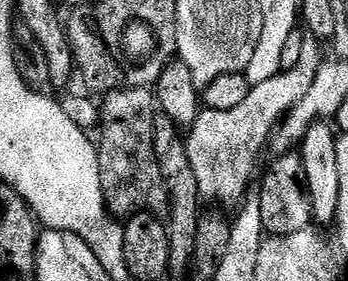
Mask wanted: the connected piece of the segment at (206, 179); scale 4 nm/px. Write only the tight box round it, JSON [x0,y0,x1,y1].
[187,37,323,205]

